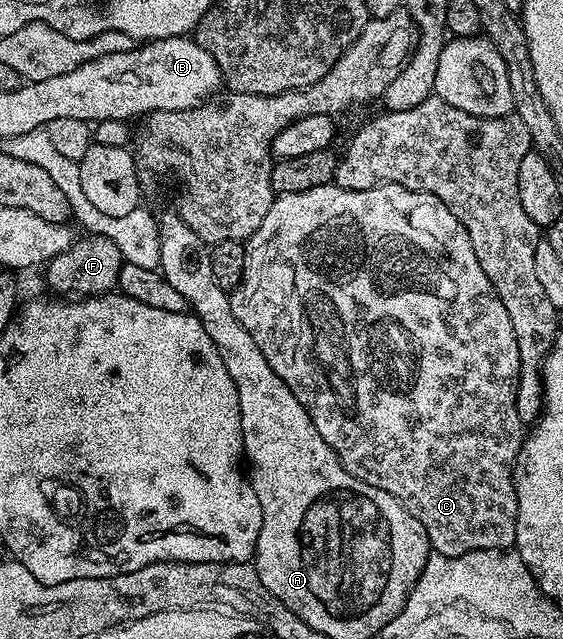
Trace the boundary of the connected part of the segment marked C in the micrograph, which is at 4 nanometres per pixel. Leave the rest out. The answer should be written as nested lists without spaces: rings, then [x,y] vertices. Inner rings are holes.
[[[332,183],[321,187],[309,187],[309,191],[278,194],[274,203],[269,207],[269,215],[265,215],[265,219],[261,219],[261,227],[257,227],[255,234],[247,238],[245,248],[247,254],[245,255],[243,278],[238,287],[230,290],[229,293],[233,315],[237,315],[237,323],[241,323],[241,327],[245,327],[245,331],[249,331],[253,343],[257,343],[257,347],[261,347],[261,355],[265,355],[265,359],[269,359],[269,367],[273,367],[273,371],[277,371],[277,375],[285,383],[285,387],[289,387],[289,391],[293,391],[297,403],[301,403],[301,407],[305,407],[309,419],[313,419],[313,427],[317,427],[321,439],[325,439],[325,443],[329,443],[329,447],[333,447],[333,451],[338,455],[339,462],[345,467],[345,471],[349,471],[349,475],[353,475],[357,479],[361,479],[361,483],[369,483],[369,487],[377,487],[381,491],[393,495],[393,499],[400,501],[405,507],[405,511],[409,511],[409,515],[413,515],[413,519],[417,519],[417,523],[421,523],[421,527],[425,527],[425,535],[429,539],[432,550],[436,553],[446,557],[456,557],[465,555],[469,551],[510,550],[514,546],[517,535],[515,460],[521,451],[525,436],[525,426],[523,420],[517,415],[517,403],[515,402],[515,384],[519,381],[517,335],[513,335],[513,323],[509,319],[509,311],[505,311],[505,303],[501,303],[493,283],[489,283],[489,275],[485,275],[485,271],[481,271],[481,263],[477,263],[473,243],[469,239],[465,227],[461,227],[457,215],[453,215],[453,211],[449,211],[449,207],[445,207],[445,203],[441,203],[441,199],[437,199],[431,193],[417,193],[414,189],[406,189],[400,185],[380,183],[372,189],[342,189],[340,185]]]

